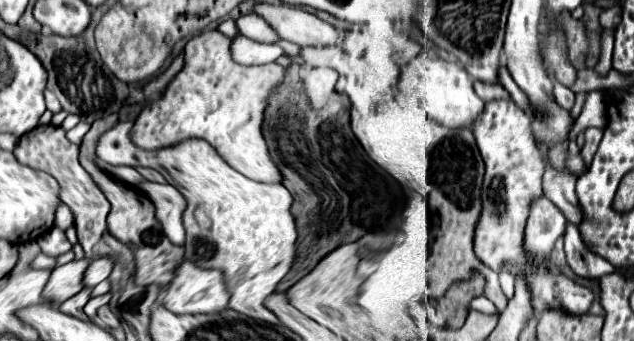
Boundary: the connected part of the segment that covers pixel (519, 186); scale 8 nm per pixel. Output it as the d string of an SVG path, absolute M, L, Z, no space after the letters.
M495 99L485 103L483 113L471 125L477 147L485 161L485 177L481 187L483 209L479 221L475 225L475 255L489 269L499 273L503 265L509 265L513 277L521 277L529 281L531 289L531 305L533 309L557 309L565 315L583 315L587 313L593 293L565 277L551 259L537 259L525 251L523 231L529 217L531 203L543 195L541 191L541 175L543 161L539 159L539 151L533 141L531 119L513 103L505 99Z

